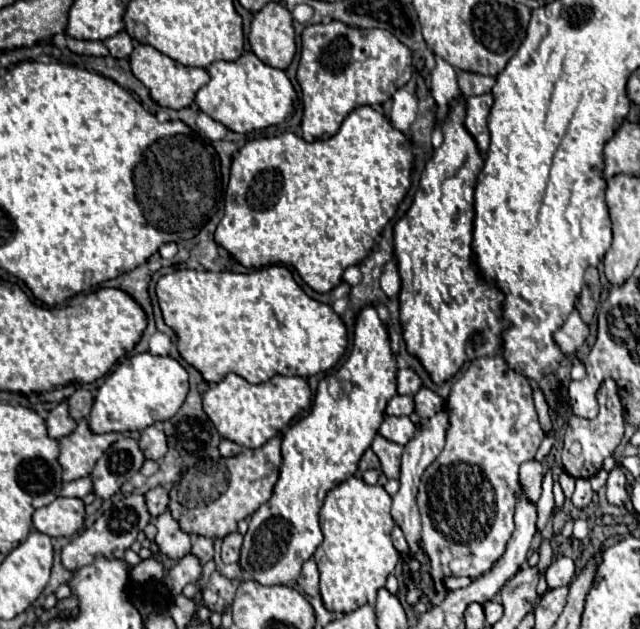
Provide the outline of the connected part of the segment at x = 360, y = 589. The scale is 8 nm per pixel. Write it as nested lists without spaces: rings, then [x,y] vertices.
[[[351,476],[327,492],[319,512],[323,542],[313,560],[319,568],[320,594],[329,612],[353,612],[363,604],[375,604],[377,590],[385,586],[387,576],[395,570],[401,554],[391,540],[391,496],[383,486],[367,484]]]

